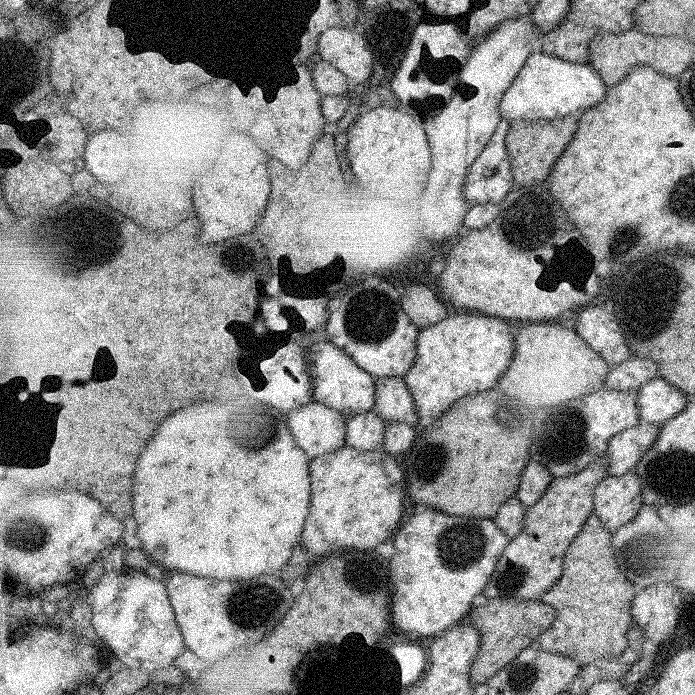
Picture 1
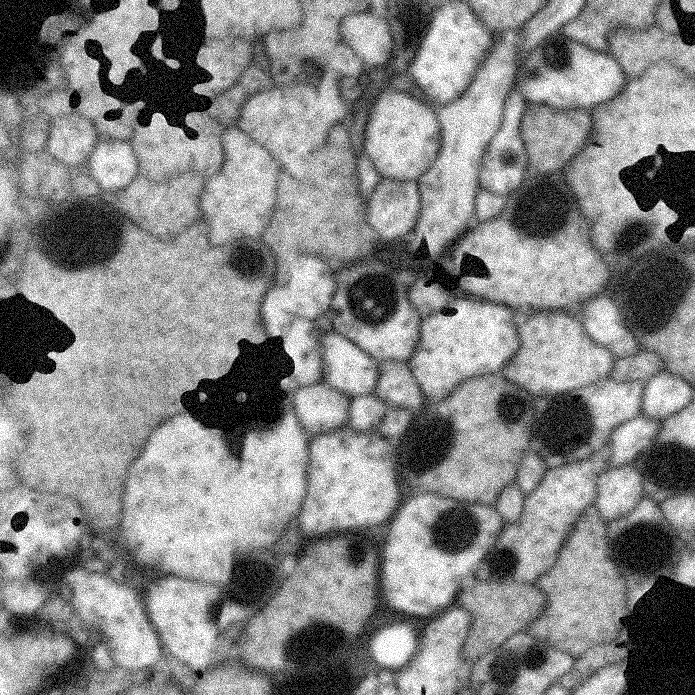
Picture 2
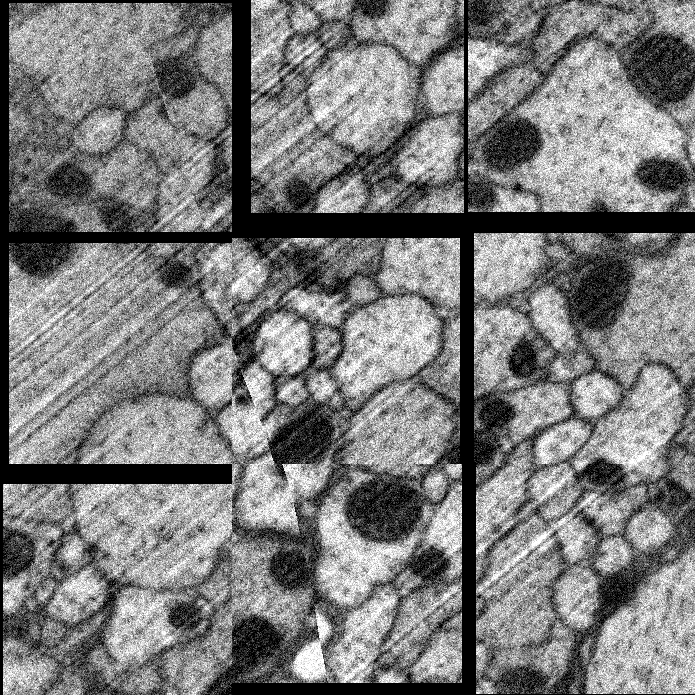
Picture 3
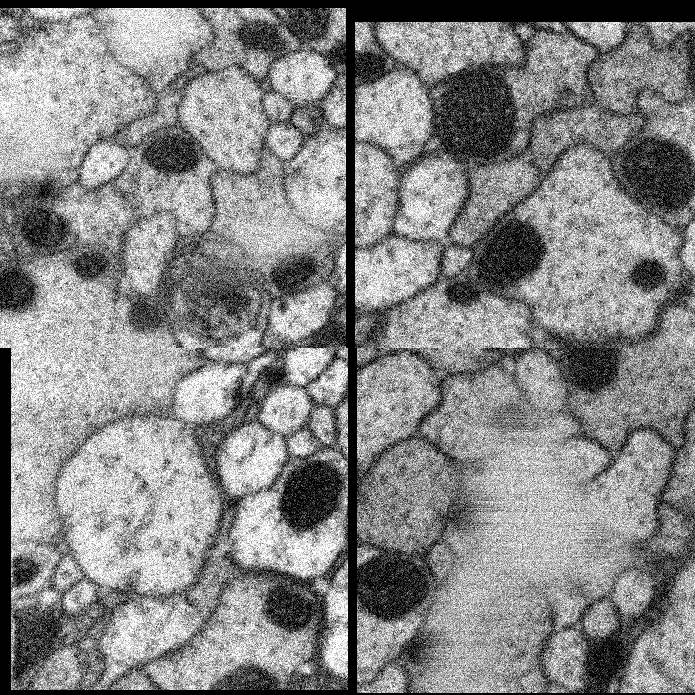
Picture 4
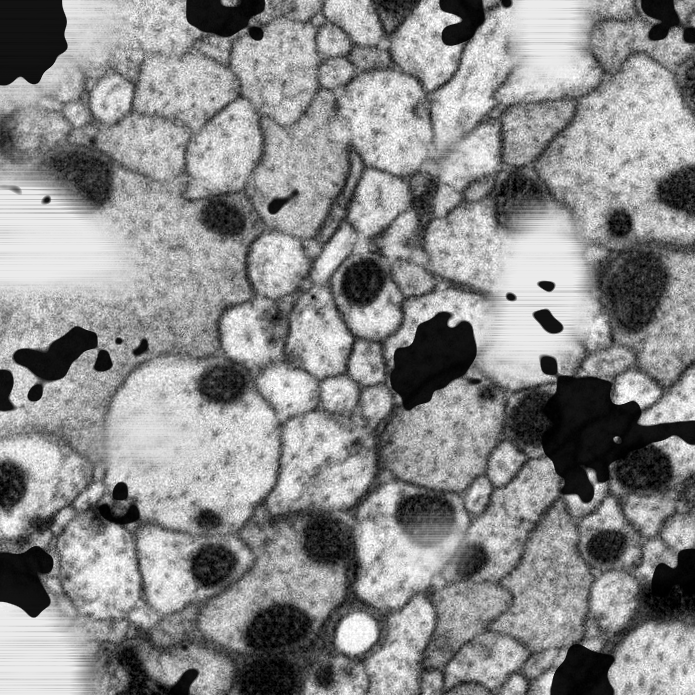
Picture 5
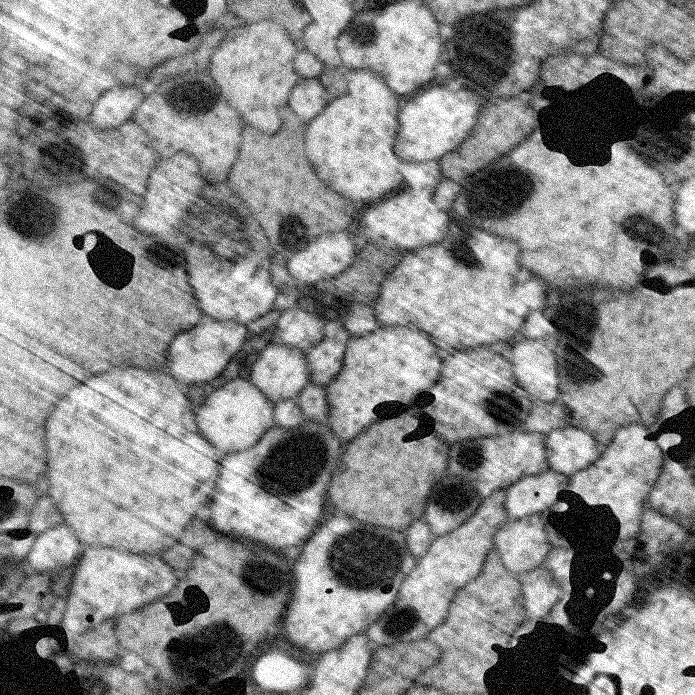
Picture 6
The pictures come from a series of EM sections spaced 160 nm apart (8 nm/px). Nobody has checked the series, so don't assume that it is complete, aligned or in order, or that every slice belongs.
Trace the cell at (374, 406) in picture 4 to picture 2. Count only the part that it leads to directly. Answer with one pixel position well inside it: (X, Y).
(470, 339)

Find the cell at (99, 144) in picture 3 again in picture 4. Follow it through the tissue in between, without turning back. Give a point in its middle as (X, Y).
(106, 162)

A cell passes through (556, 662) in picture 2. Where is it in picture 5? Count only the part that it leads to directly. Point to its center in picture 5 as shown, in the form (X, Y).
(492, 658)

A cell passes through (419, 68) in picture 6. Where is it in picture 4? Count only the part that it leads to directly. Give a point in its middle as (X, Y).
(397, 112)

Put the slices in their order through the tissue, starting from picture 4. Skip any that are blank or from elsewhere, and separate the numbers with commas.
4, 6, 3, 5, 1, 2

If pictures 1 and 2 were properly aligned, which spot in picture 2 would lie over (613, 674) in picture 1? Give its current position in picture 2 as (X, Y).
(590, 666)

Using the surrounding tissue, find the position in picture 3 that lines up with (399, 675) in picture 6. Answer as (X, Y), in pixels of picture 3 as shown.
(414, 621)

